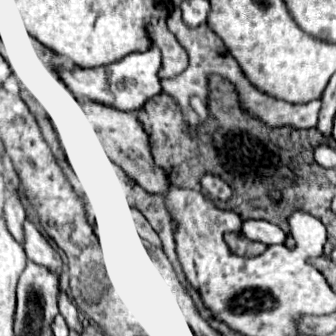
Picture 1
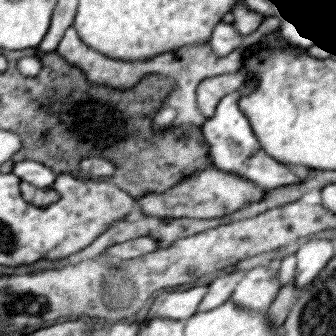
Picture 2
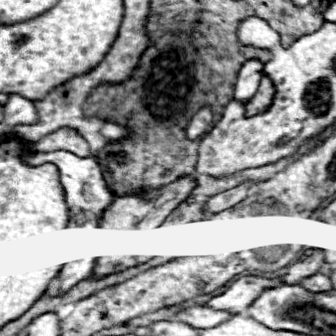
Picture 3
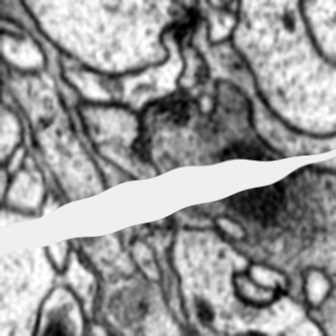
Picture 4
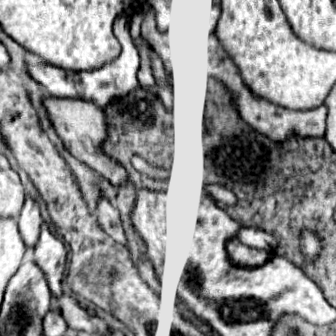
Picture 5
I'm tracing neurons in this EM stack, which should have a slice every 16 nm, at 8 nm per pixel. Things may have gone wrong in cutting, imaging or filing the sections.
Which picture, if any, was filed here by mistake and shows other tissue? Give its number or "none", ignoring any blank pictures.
none

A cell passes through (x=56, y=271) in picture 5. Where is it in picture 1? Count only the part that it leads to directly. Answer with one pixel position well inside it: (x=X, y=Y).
(x=38, y=251)

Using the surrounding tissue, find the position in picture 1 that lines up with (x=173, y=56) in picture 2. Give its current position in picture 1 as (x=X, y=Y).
(x=224, y=56)

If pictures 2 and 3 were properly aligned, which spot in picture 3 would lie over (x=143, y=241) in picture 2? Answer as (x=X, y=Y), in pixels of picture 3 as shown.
(x=218, y=199)

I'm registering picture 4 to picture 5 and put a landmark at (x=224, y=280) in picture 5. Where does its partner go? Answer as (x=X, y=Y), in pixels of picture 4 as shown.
(x=234, y=316)

